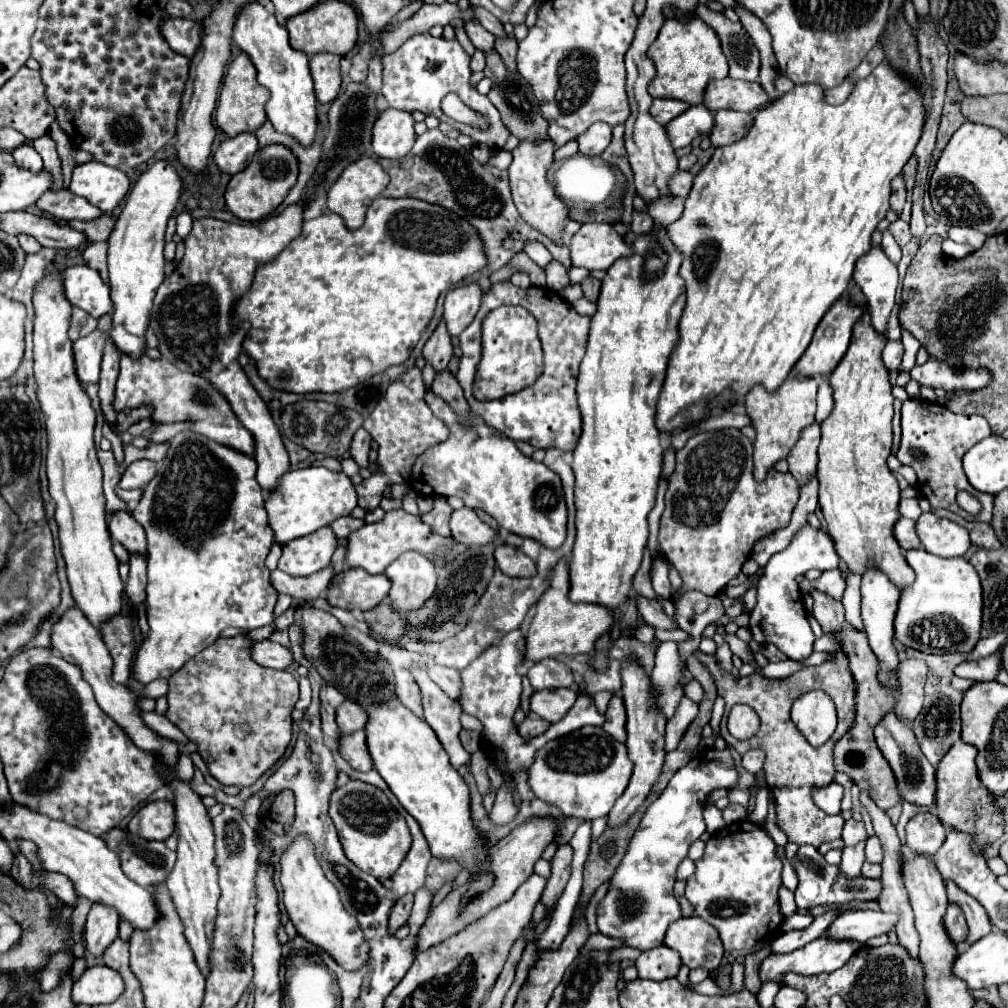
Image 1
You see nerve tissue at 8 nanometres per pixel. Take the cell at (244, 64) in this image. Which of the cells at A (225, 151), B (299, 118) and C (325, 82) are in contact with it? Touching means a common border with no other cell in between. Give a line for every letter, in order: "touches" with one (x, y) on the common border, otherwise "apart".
A: touches (238, 134)
B: touches (259, 82)
C: apart

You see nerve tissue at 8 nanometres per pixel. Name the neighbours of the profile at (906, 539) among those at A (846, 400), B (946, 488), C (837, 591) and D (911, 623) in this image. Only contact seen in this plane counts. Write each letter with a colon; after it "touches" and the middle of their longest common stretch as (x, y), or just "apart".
A: touches (896, 537)
B: apart
C: apart
D: touches (912, 549)

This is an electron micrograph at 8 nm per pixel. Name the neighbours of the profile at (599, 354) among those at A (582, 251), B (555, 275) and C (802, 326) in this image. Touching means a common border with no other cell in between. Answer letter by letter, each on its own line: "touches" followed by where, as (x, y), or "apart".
A: touches (623, 257)
B: apart
C: touches (677, 325)

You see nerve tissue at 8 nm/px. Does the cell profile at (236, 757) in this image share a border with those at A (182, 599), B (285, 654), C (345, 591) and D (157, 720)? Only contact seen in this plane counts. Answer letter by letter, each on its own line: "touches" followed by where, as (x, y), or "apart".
A: touches (192, 657)
B: touches (261, 664)
C: apart
D: touches (178, 727)

